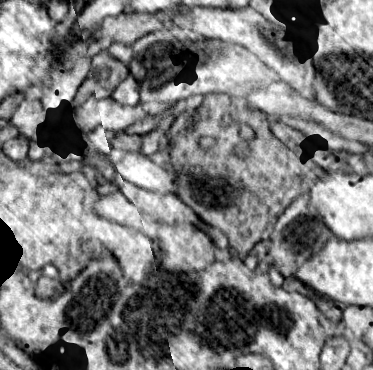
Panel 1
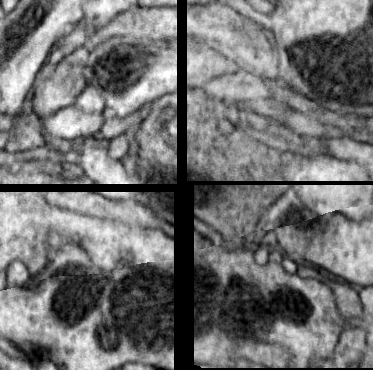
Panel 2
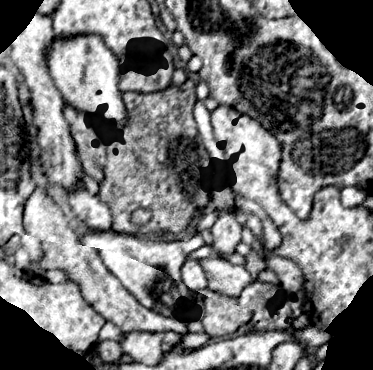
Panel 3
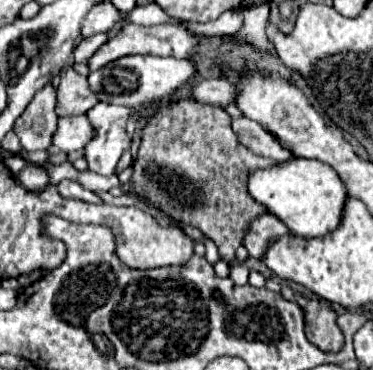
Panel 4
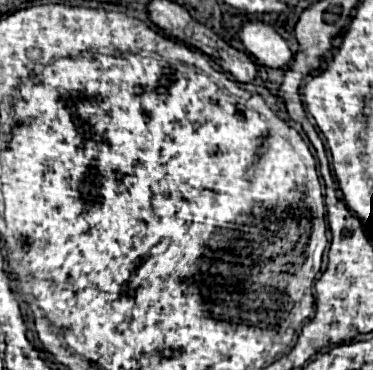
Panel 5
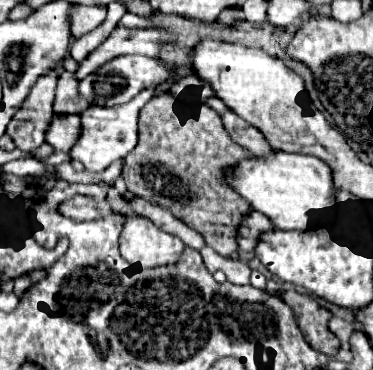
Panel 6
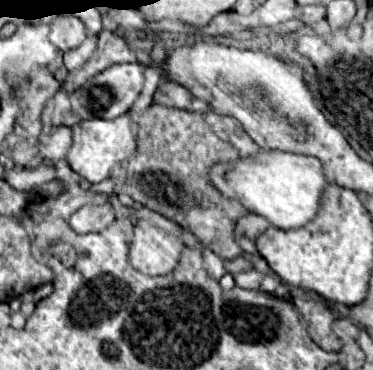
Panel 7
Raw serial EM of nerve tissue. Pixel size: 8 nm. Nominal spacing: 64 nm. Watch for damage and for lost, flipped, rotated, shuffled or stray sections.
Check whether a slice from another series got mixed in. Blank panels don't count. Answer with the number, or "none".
5

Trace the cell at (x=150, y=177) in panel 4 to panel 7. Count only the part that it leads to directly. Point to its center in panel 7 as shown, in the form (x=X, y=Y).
(x=168, y=174)

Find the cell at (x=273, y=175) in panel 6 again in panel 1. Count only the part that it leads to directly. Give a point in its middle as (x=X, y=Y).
(x=356, y=208)

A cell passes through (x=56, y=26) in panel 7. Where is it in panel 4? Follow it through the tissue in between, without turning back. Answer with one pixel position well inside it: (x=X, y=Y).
(x=102, y=18)

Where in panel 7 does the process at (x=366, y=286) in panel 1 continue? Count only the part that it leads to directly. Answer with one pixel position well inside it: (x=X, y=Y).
(x=333, y=255)

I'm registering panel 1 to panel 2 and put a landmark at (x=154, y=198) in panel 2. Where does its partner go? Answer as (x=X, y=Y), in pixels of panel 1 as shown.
(x=184, y=190)

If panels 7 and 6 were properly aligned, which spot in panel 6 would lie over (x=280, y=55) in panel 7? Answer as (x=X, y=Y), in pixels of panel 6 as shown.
(x=284, y=53)

